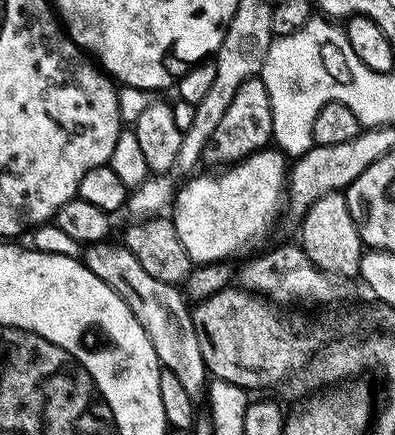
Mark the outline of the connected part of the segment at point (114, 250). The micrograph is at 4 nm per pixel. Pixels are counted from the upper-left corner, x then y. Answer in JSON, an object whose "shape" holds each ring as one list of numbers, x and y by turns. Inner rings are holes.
{"shape":[[112,243,87,245,83,249,82,263,98,278,102,278,102,282,106,282,106,286,110,286,110,290,114,290,114,294,126,302,126,306,130,306,142,330,146,330,146,338,150,338,150,346,154,346,154,354,158,354,161,368,175,374,186,394,194,402,199,401,205,395,210,373,198,347,198,334,194,334,194,322,185,293,177,285,158,282,158,278,153,278,123,243]]}

